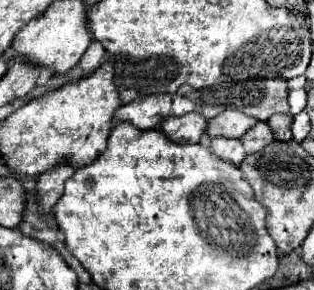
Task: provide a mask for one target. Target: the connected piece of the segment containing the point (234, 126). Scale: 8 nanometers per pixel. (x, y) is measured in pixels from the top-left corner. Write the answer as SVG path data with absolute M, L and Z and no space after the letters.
M226 109L224 113L220 113L208 121L206 137L210 137L210 139L214 139L214 137L240 139L244 135L244 131L248 131L254 123L256 123L256 119L248 119L248 115L234 111L234 109Z

